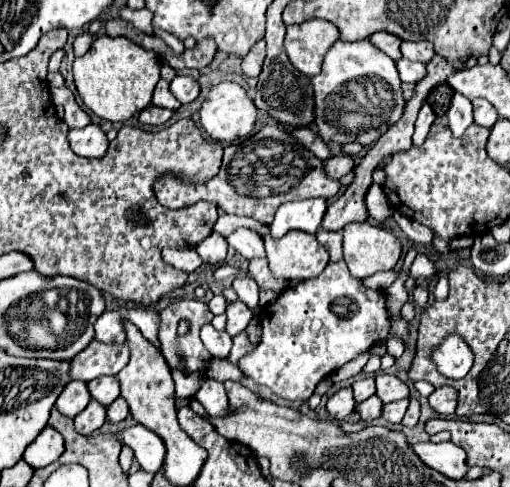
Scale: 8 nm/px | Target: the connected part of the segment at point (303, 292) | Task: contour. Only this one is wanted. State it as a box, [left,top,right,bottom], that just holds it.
[240,261,409,401]

